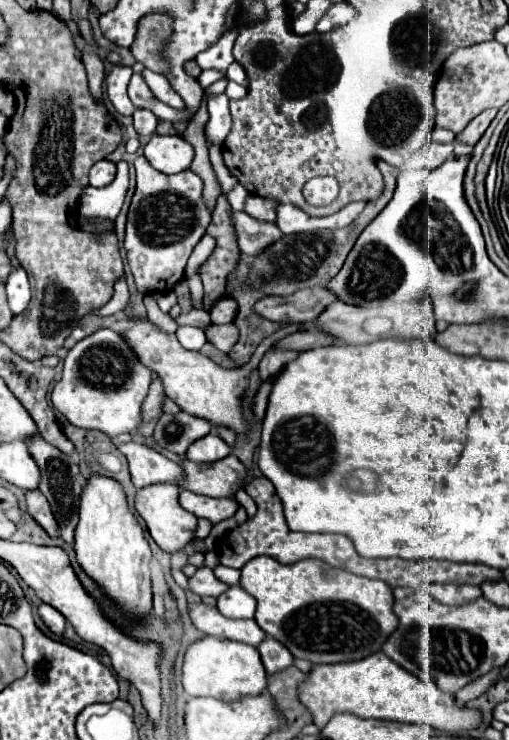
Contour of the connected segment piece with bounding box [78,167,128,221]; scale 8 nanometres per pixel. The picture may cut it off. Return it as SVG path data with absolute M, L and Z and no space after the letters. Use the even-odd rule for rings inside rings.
M118 167L116 179L106 187L85 187L78 199L78 213L88 217L116 219L128 191L128 167Z

